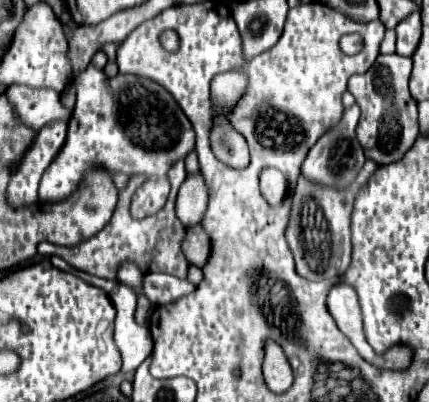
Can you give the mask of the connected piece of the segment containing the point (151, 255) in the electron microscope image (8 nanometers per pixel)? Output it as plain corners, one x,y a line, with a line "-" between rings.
180,160
168,172
172,192
170,192
166,206
156,216
148,216
144,220
134,220
132,214
130,214
130,200
132,200
134,192
146,182
146,178
144,176
132,176
128,188
124,192
120,192
120,200
118,200
118,206
114,210
112,220
96,236
92,236
92,238
88,238
88,240
84,240
84,242
80,242
78,246
72,246
72,248
56,246
56,244
50,244
50,242
40,242
38,254
40,256
60,256
70,266
74,266
82,272
100,276
100,278
108,278
108,280
116,278
116,270
124,260
136,262
142,272
166,272
166,274
174,274
178,278
186,278
188,260
184,258
184,254
180,250
180,242
182,242
186,230
184,230
182,222
176,218
176,212
174,212
178,186
184,182
184,178
186,178
184,160

